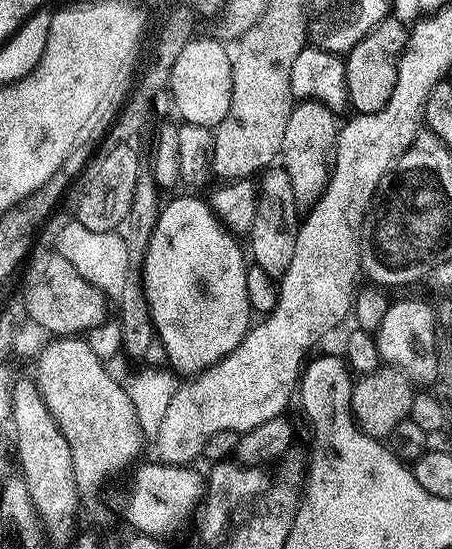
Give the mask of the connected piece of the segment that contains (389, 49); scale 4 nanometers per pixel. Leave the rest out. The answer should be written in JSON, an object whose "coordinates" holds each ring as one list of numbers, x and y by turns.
{"coordinates":[[387,18,374,26,366,36,360,37,357,44,344,57,345,94,348,107,357,114,371,114,387,106,391,90,395,90,399,58,405,52,409,41,409,28,403,22]]}

